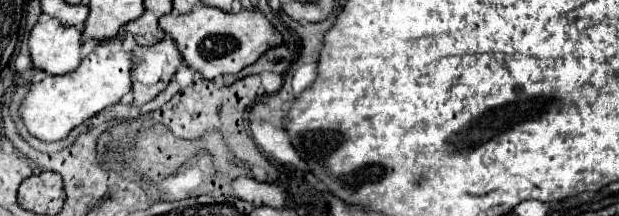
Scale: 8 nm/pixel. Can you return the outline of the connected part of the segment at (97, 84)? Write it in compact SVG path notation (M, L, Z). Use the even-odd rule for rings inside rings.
M120 37L102 41L86 55L78 69L66 75L48 75L44 81L30 87L20 113L28 131L42 141L60 141L76 125L88 121L102 109L118 103L132 89L132 69L134 53L124 51L124 41Z

